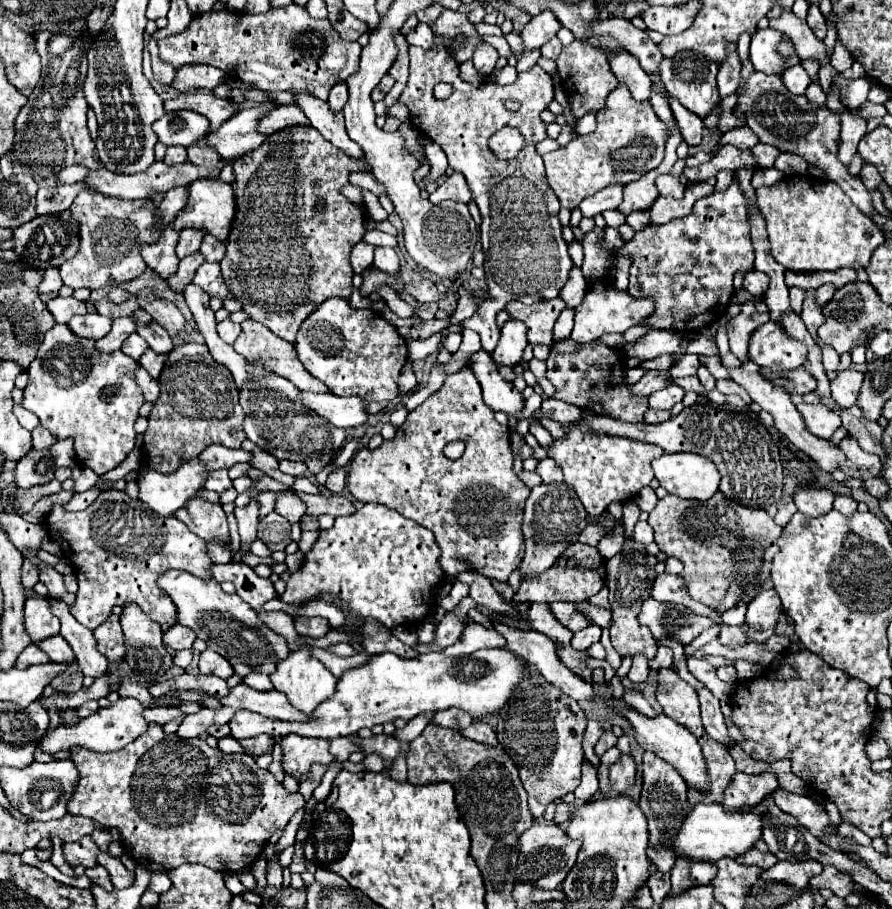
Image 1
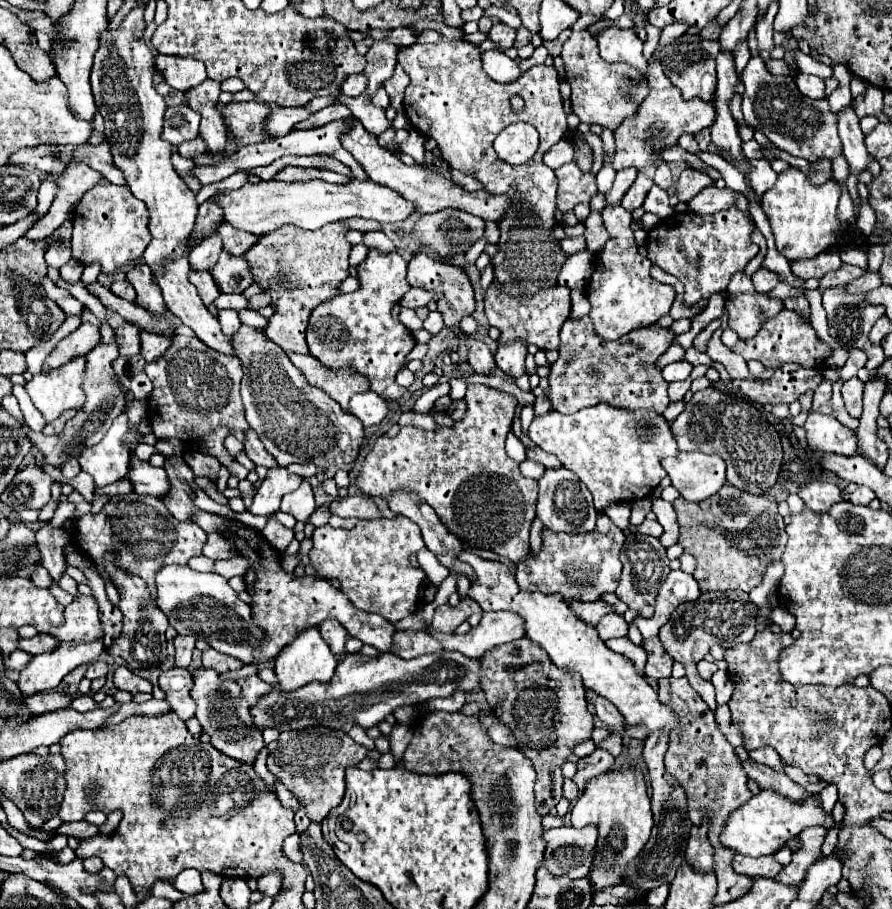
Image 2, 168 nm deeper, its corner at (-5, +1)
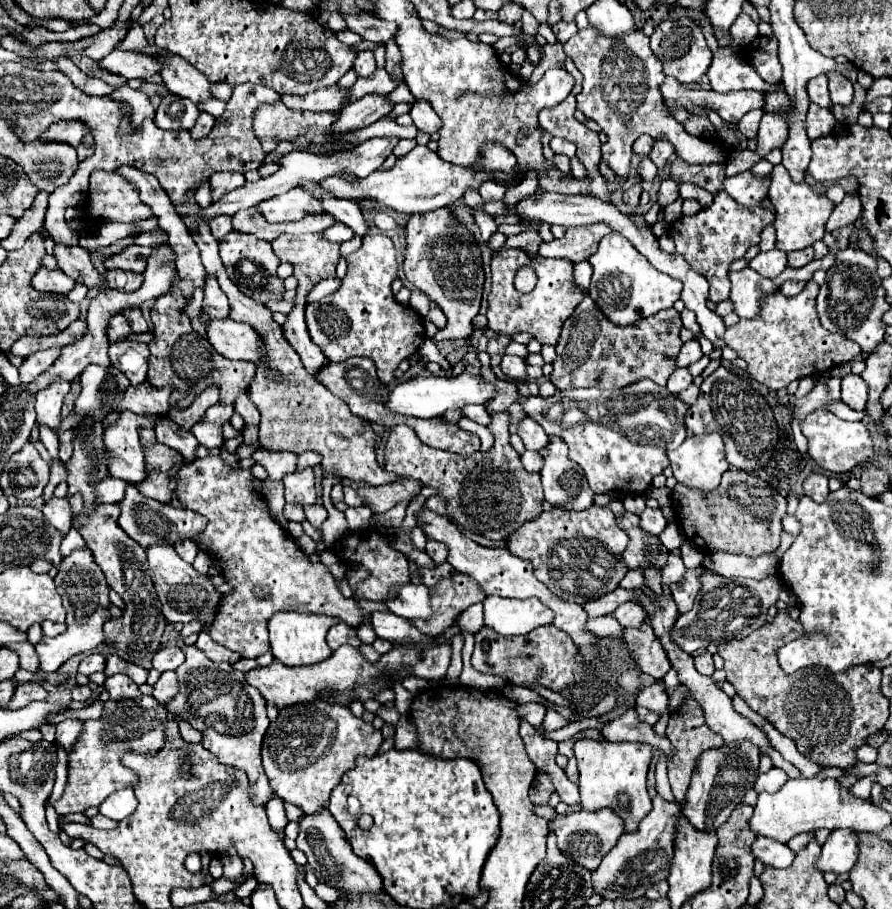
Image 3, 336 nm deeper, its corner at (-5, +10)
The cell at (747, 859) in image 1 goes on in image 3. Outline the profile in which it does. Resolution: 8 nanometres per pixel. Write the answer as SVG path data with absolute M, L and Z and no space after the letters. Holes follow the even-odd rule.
M800 833L798 837L792 837L792 839L788 841L788 845L790 845L790 849L792 849L794 853L798 853L798 851L802 851L802 849L810 843L810 839L812 839L810 833Z

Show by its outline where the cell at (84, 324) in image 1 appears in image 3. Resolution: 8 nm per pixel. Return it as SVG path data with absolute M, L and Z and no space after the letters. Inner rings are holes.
M52 347L52 349L46 349L46 351L38 351L38 353L32 353L30 357L26 357L26 359L22 361L22 365L18 367L22 383L34 381L34 379L36 379L40 373L44 373L58 357L60 357L60 347Z

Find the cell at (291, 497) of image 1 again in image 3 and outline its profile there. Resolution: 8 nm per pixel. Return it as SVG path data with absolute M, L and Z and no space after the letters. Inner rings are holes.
M308 467L304 471L286 473L282 479L286 487L286 501L298 505L314 505L316 503L316 487L314 487L314 471Z

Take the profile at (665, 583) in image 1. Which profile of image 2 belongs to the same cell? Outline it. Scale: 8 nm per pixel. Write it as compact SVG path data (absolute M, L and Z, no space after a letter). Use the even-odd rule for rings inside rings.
M672 570L666 578L666 582L658 590L656 598L656 614L654 618L636 618L636 626L642 632L644 640L658 638L658 630L666 624L670 610L674 610L682 602L696 600L700 596L700 588L696 588L696 580L692 574L686 574L682 570Z

